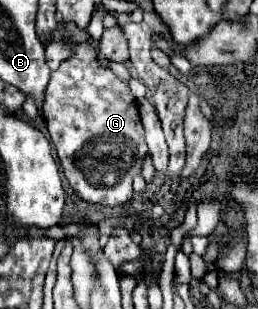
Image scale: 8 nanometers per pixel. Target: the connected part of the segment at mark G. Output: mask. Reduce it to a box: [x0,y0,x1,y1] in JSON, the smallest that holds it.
[43,44,147,206]

